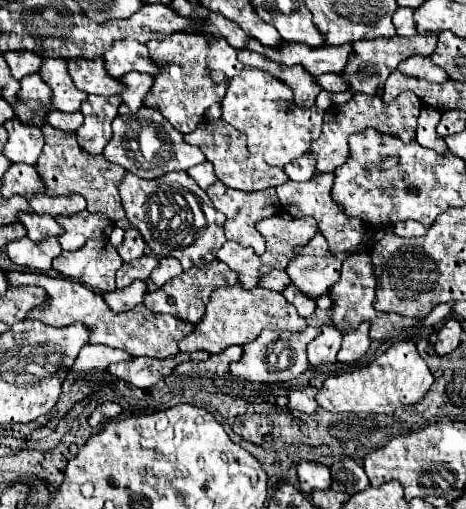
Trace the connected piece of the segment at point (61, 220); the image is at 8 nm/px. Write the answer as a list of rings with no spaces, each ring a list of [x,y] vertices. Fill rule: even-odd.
[[[89,211],[77,215],[59,215],[57,223],[63,227],[63,235],[59,235],[57,239],[67,251],[75,251],[91,239],[107,239],[111,229],[115,227],[115,223],[103,217],[103,213],[93,215]]]

